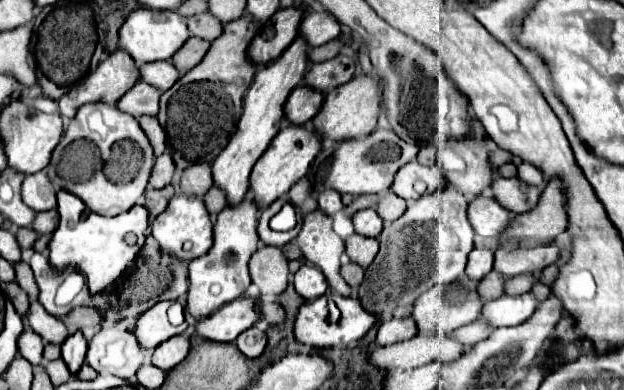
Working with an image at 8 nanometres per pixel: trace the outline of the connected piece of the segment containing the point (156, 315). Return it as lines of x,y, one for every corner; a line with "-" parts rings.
157,302
153,308
145,310
135,324
135,336
141,348
157,348
161,342
181,334
187,328
187,322
181,326
171,326
167,320
167,308
171,302

